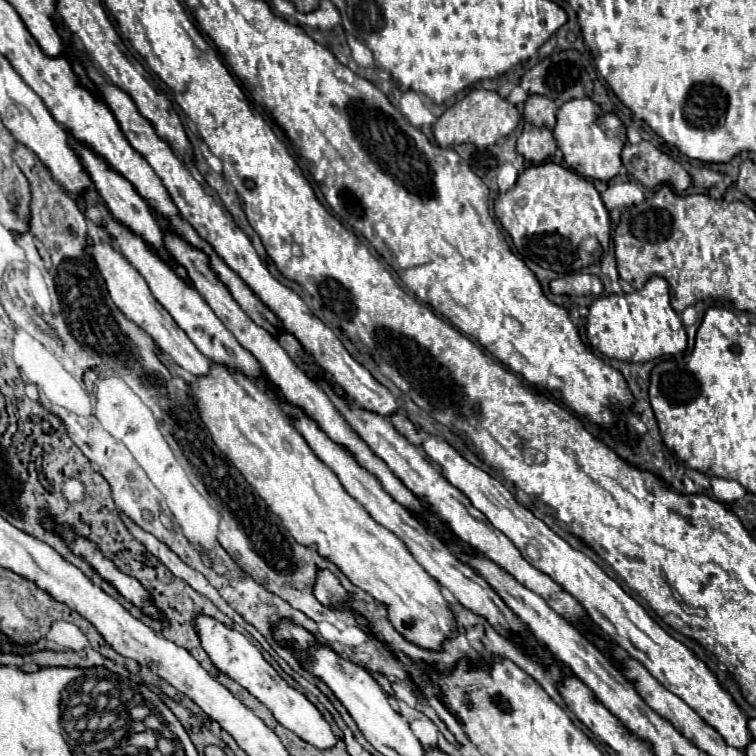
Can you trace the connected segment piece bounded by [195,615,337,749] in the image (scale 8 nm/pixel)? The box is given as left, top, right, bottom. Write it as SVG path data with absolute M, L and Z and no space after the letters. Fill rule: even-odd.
M199 615L195 619L195 629L199 633L199 639L203 643L203 649L209 653L211 661L215 663L215 667L219 671L223 671L225 675L229 675L231 679L235 679L241 687L245 687L251 695L255 695L273 715L275 719L287 727L289 731L293 731L297 737L301 737L303 741L315 745L317 749L331 749L337 743L337 737L331 731L331 725L325 721L325 717L321 715L321 711L297 689L293 689L261 655L261 651L239 631L225 627L223 623Z

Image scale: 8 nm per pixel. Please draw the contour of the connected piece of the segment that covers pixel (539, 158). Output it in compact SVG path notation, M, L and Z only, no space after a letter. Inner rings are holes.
M525 127L521 137L517 139L517 151L529 163L543 163L557 149L555 137L547 127Z

